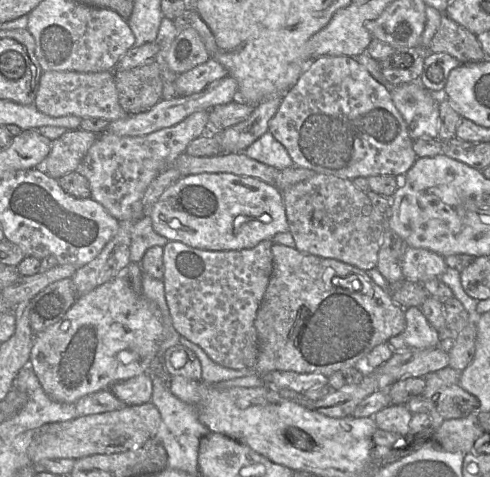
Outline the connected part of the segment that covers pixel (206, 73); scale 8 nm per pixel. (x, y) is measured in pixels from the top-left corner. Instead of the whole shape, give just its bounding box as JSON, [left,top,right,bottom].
[174,58,228,97]

